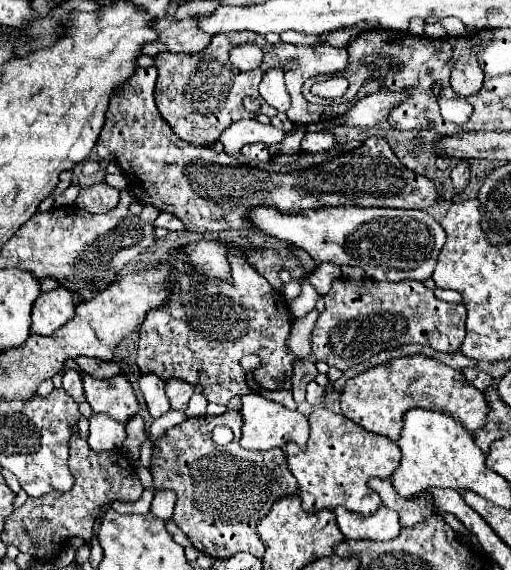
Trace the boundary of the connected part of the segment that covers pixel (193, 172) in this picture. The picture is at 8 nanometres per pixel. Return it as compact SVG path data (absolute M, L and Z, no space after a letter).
M155 66L137 68L135 74L115 90L109 110L105 114L105 126L97 140L97 156L99 160L107 160L111 154L115 154L115 160L121 166L121 172L131 184L129 192L141 204L151 204L161 212L171 212L177 218L181 218L185 224L185 230L213 232L213 230L249 228L257 232L257 226L253 226L253 222L249 220L249 210L253 210L253 206L273 206L281 210L281 214L299 214L301 210L313 210L313 208L319 210L319 208L331 208L331 206L363 206L363 208L379 206L379 208L427 210L441 198L441 186L427 176L407 170L397 160L397 156L393 154L385 138L381 136L369 136L367 140L363 140L361 148L329 156L327 162L321 162L317 166L309 166L303 170L285 172L285 174L267 172L263 168L241 164L239 160L235 160L225 152L217 154L207 146L195 146L191 142L185 142L171 130L171 126L163 120L163 116L155 106L155 100L153 100L155 80L157 80Z

